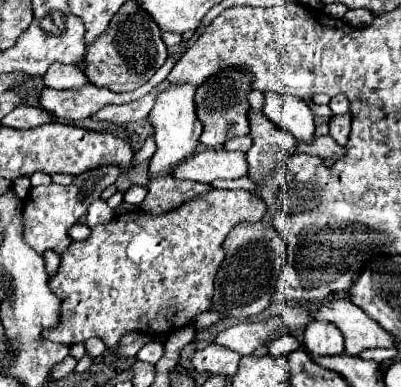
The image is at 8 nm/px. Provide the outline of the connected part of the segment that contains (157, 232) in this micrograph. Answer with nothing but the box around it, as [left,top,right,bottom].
[43,190,265,352]

